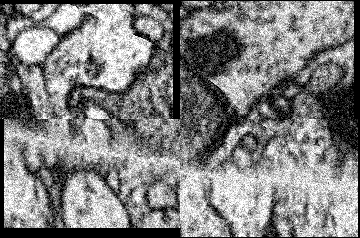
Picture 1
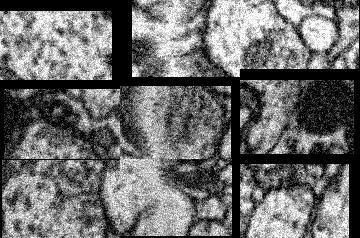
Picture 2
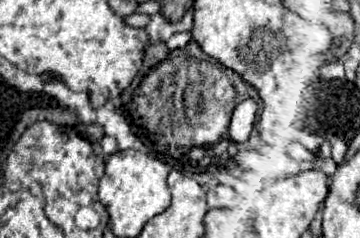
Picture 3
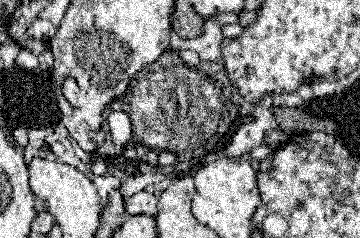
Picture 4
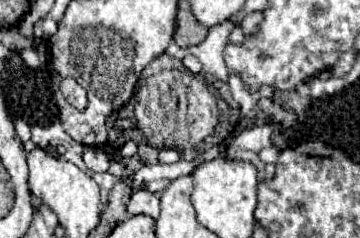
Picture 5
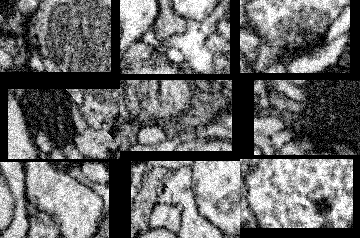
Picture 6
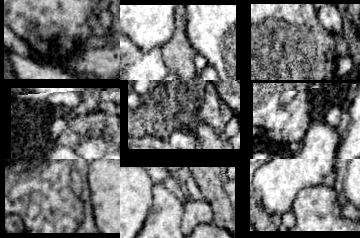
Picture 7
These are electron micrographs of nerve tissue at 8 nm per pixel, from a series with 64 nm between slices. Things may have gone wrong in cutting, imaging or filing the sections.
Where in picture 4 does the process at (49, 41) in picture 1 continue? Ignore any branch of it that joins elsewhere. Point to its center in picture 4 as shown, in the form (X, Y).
(42, 30)

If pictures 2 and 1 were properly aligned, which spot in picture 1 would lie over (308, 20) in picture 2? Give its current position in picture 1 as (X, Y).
(42, 30)

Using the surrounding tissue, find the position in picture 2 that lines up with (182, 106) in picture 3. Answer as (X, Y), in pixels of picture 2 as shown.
(167, 128)

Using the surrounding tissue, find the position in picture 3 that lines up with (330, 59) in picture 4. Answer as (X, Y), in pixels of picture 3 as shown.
(31, 52)

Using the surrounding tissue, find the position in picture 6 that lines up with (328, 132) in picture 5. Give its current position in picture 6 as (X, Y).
(331, 117)

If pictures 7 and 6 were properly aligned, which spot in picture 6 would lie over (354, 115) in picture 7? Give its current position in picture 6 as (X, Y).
(23, 131)

